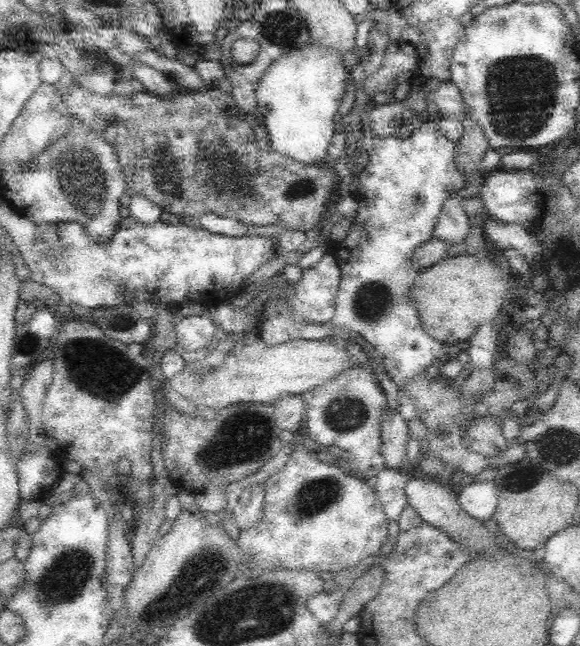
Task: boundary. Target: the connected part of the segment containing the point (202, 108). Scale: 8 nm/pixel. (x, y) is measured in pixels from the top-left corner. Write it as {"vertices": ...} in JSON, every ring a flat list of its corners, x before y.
{"vertices":[[72,81,68,86,60,86,60,83,57,82,55,86,58,93,62,96,62,101,64,101,66,107,69,109,70,115,80,121,90,131,94,131,94,133,102,136,102,138,106,139,106,142,114,147,114,150,116,150,116,159,118,159,122,173,125,175,127,191,130,194,144,195,144,198,147,198,150,202,161,206,163,212,172,212,172,214,180,218,186,216,197,218,198,216,202,216,202,214,212,213,224,218,231,218,243,222,246,227,252,225,263,227,267,224,278,224,284,230,301,231,304,234,309,230,320,228,324,223,324,212,332,206,330,198,332,198,332,194,336,190,336,181,340,180,332,168,331,163,323,161,321,163,317,162,303,165,300,162,294,161,292,158,287,158,284,154,275,152,274,147,271,146,265,126,259,124,254,115,247,114,238,108,238,105,232,99,232,95,222,92,217,86,209,85,204,92,194,91,185,95,177,95,172,99,158,97,146,91,134,92,129,97,118,96,114,92,110,96,100,96,97,93,90,92,90,90,86,90,86,88,82,88,80,83,76,83,76,81]]}

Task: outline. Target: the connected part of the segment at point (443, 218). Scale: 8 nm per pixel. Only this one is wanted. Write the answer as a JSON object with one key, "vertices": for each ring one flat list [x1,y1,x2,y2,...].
{"vertices":[[452,194,446,199,432,232,432,239,448,243,448,245,456,245,462,243,470,234,473,226,470,224,469,216,464,213,460,205,462,199,457,194]]}

